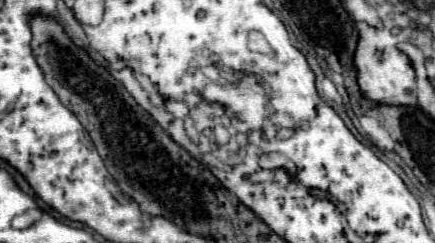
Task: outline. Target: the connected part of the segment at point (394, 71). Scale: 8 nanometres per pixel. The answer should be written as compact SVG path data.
M358 27L358 45L354 55L354 67L358 75L358 87L372 99L372 103L392 103L394 107L416 105L416 77L408 57L396 47L396 39L390 31L370 27Z

